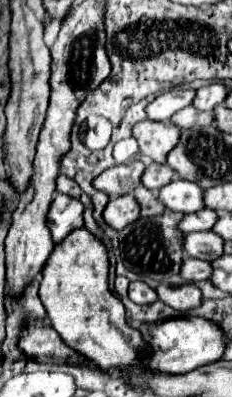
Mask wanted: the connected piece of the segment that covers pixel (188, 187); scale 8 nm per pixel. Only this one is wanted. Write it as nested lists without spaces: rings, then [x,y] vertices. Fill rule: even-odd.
[[[171,180],[167,186],[163,186],[157,194],[159,202],[173,212],[181,214],[191,214],[201,208],[203,204],[203,190],[195,182],[185,182],[185,180]]]

